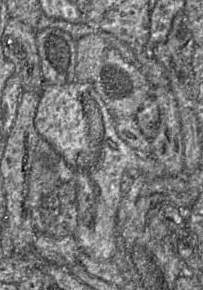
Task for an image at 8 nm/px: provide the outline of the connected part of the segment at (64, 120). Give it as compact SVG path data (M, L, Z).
M76 80L75 82L66 85L46 84L41 92L40 102L35 116L35 126L40 136L44 138L61 156L63 156L63 158L73 168L75 172L78 203L78 225L74 235L77 239L78 246L80 247L83 253L85 253L92 259L102 261L112 260L117 250L117 214L122 198L124 196L124 193L121 190L121 181L123 174L127 172L129 169L135 168L138 169L141 173L146 174L150 179L155 179L166 176L164 166L152 154L142 154L138 151L135 151L119 136L115 125L114 114L103 101L100 94L88 82L79 82Z

